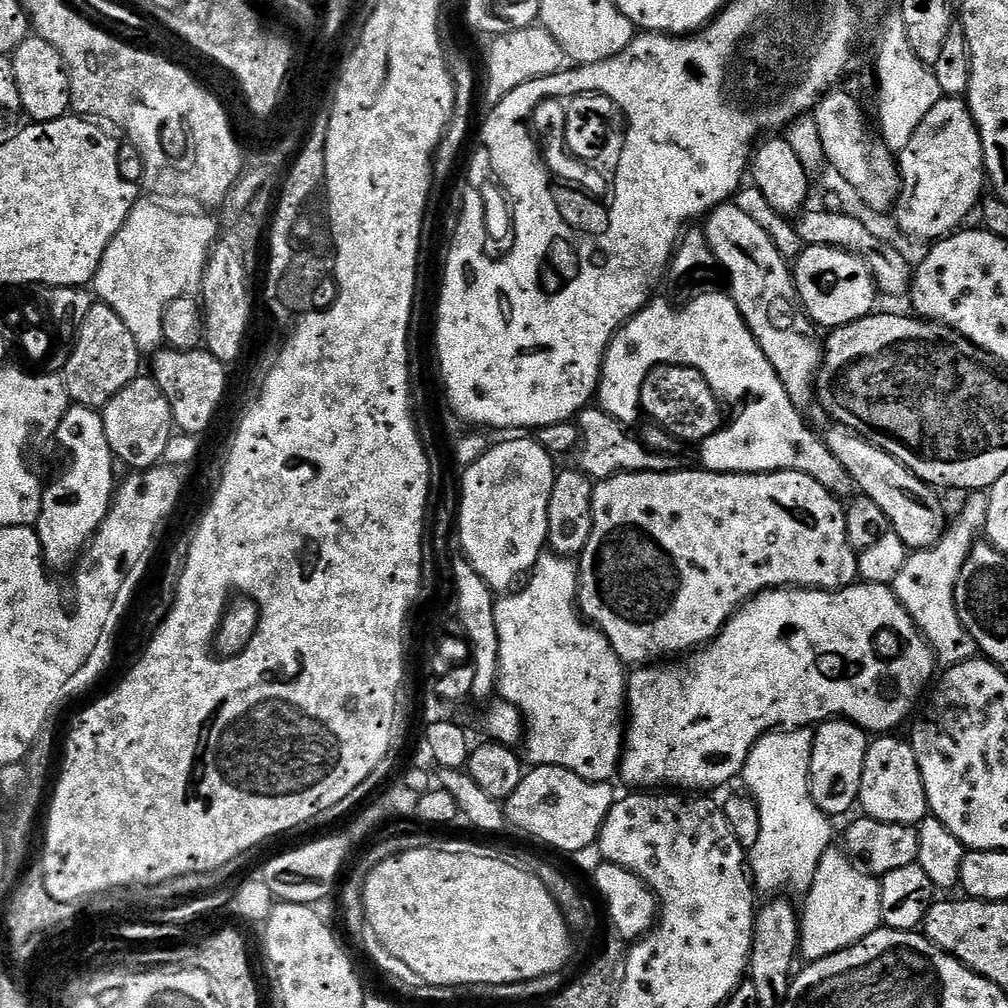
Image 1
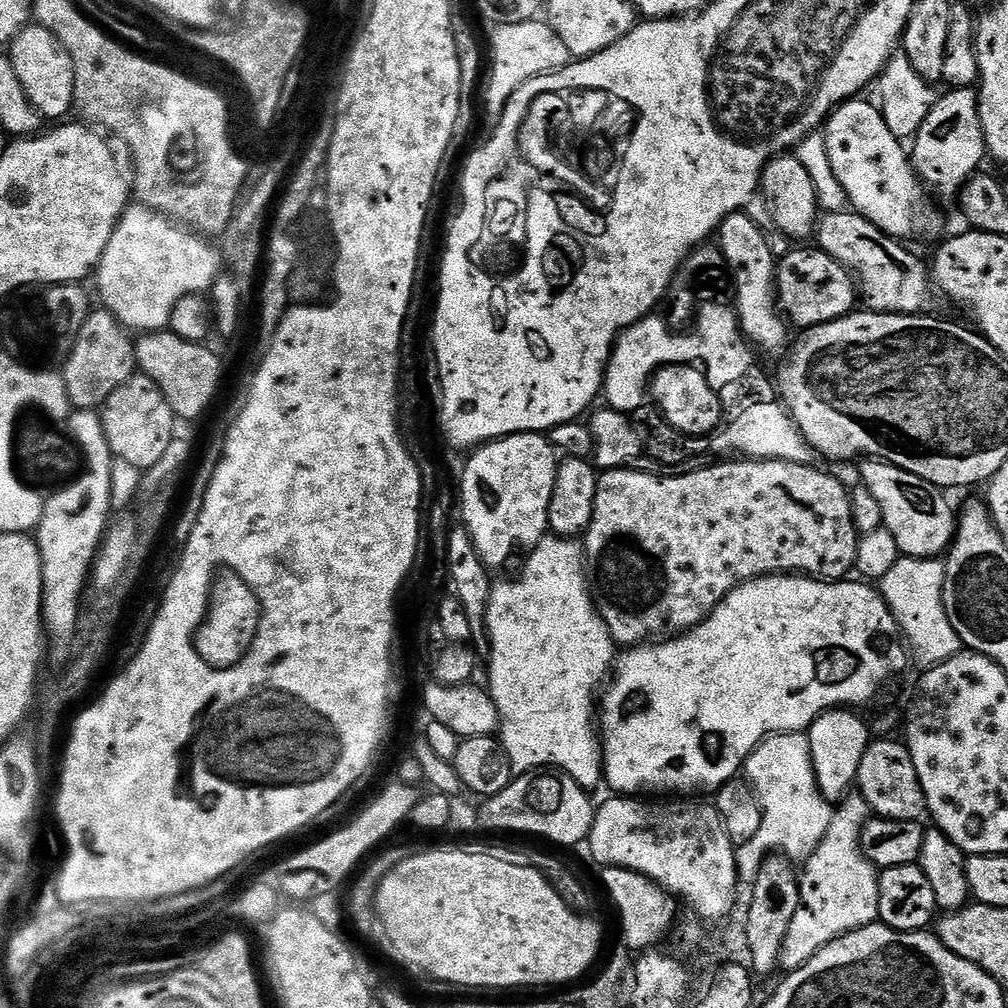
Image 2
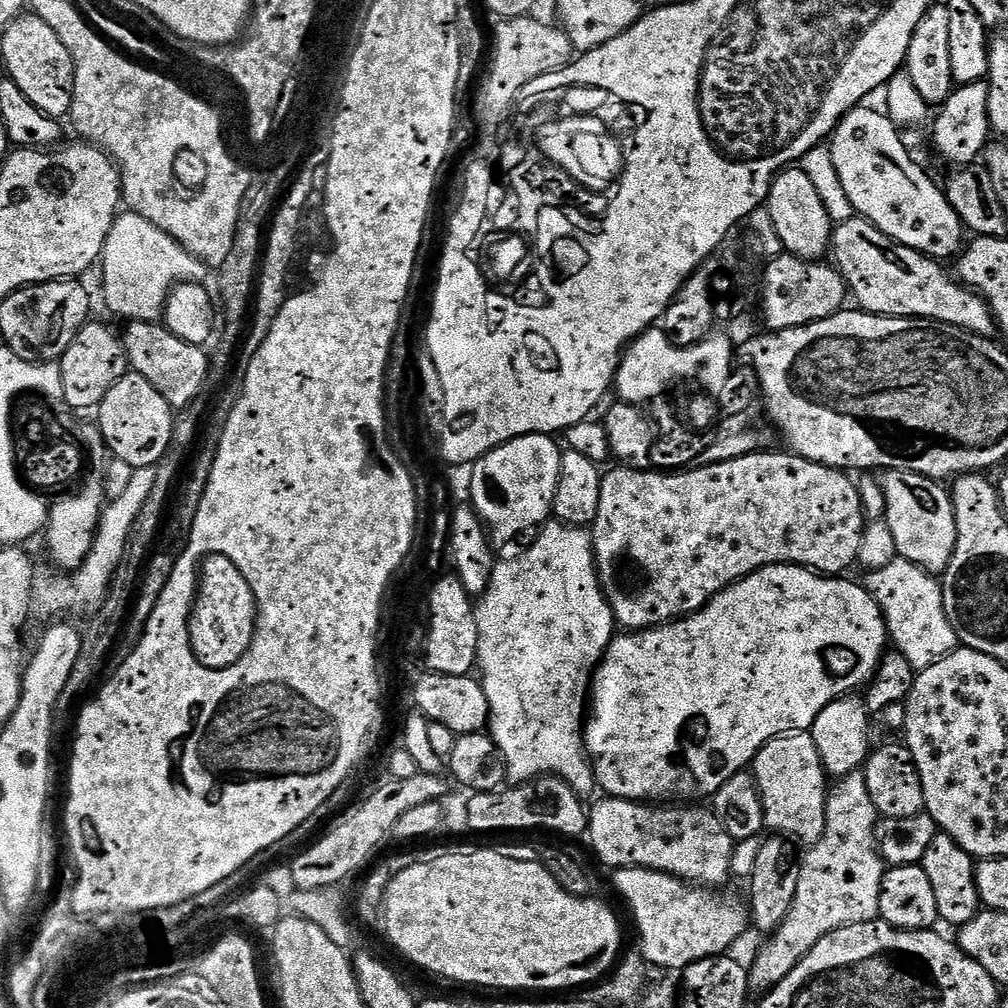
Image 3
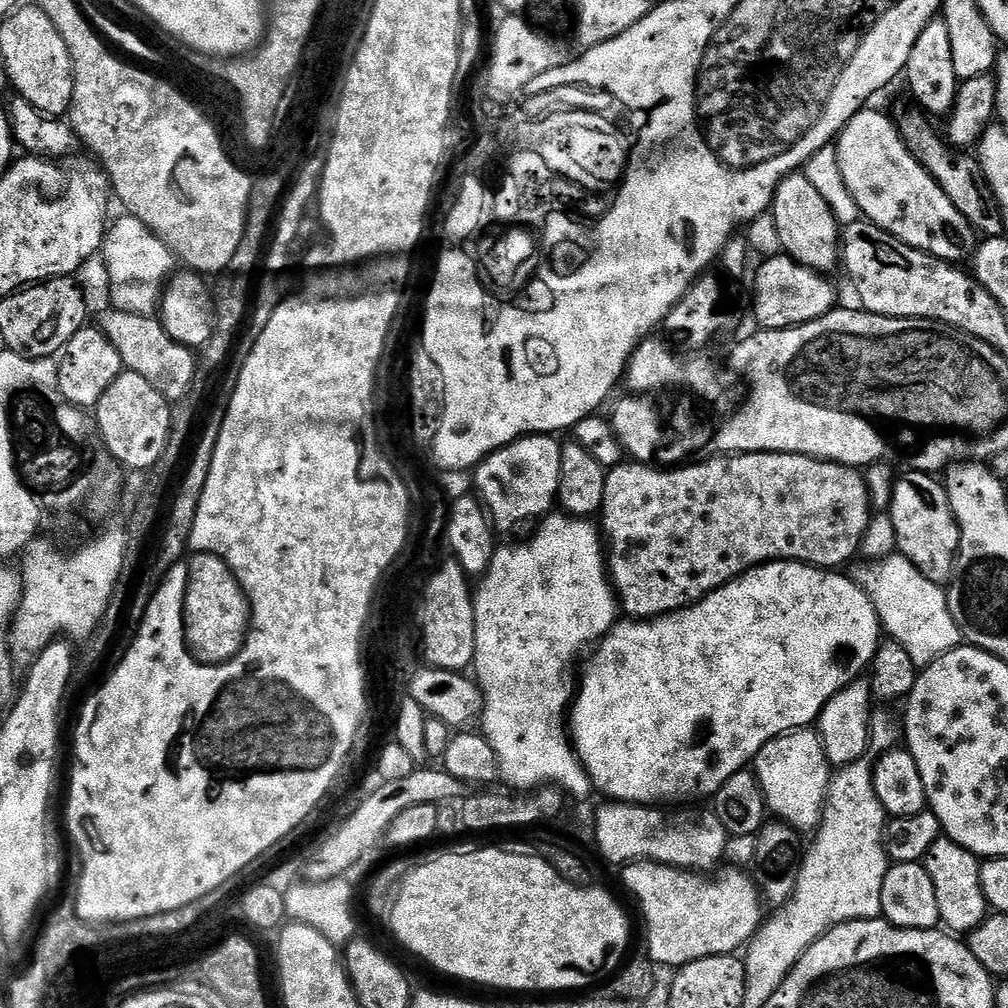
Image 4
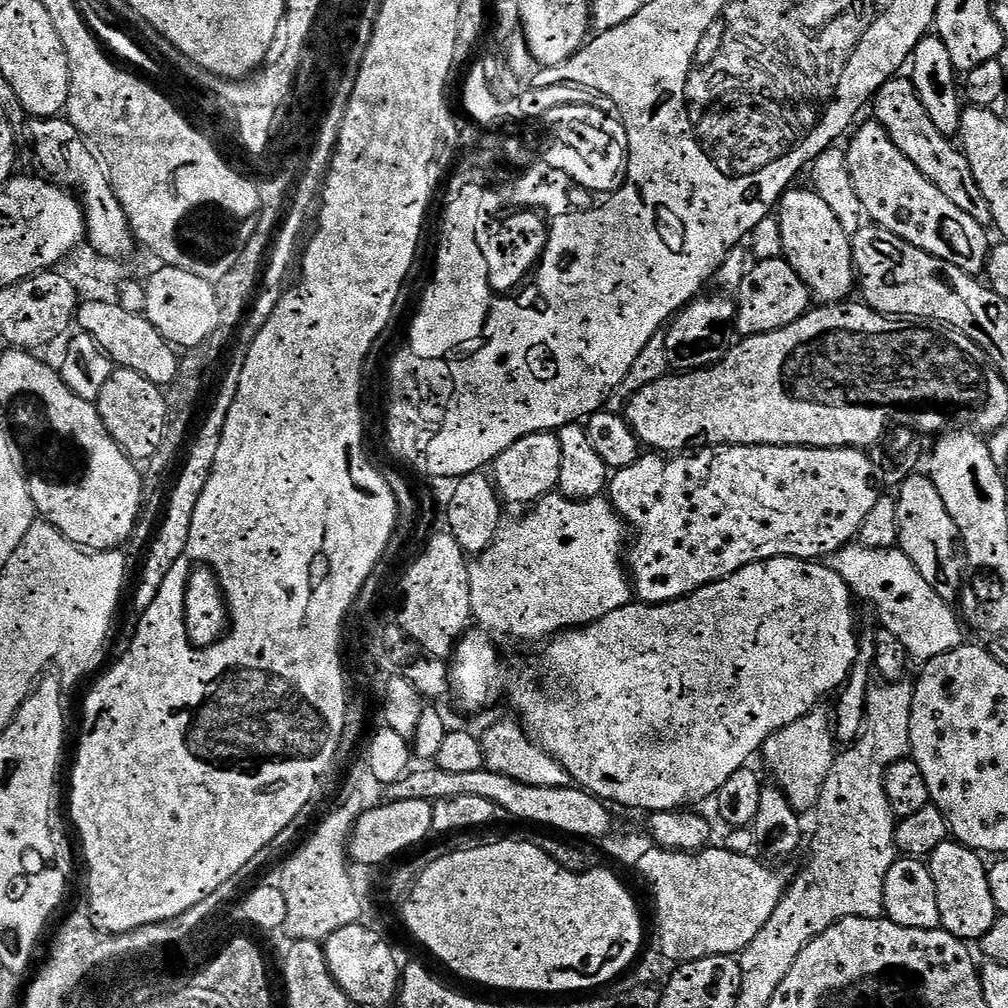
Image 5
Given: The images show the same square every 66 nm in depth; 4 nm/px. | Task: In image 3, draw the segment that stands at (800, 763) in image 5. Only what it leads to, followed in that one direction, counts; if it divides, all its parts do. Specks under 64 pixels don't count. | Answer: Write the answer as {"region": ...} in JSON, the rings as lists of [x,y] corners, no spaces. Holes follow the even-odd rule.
{"region":[[[794,732],[764,745],[754,761],[754,777],[764,805],[765,829],[804,846],[817,844],[826,826],[830,780],[812,735]]]}

